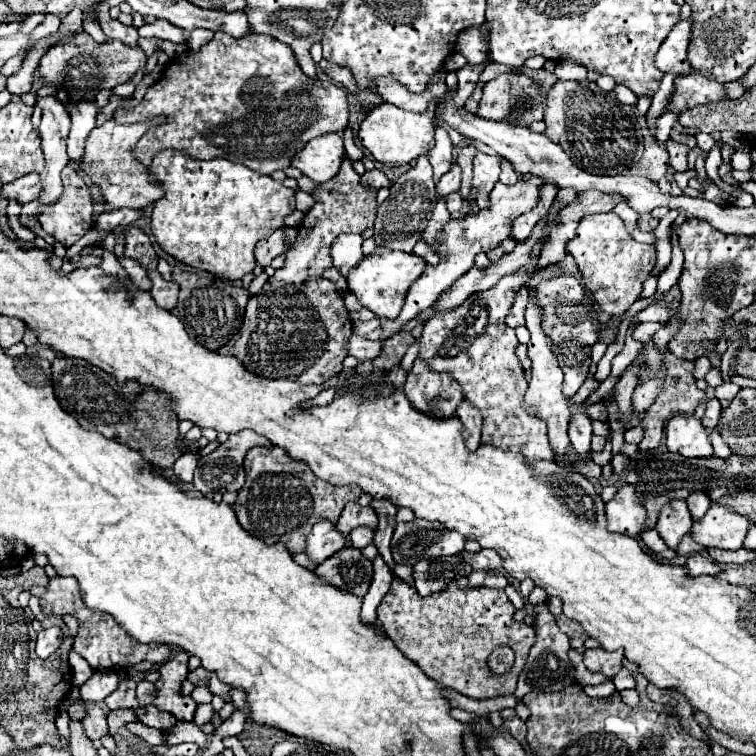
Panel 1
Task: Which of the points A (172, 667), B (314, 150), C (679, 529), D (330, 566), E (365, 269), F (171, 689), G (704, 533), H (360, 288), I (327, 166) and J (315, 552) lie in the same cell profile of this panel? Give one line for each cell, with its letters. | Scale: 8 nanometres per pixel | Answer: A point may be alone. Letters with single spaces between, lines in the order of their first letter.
A F
B I
C
D
E H
G
J

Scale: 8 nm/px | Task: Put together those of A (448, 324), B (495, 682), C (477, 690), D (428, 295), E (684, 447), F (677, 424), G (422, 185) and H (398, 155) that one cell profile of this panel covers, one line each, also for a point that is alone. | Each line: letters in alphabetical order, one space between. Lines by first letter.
A
B C
D
E F
G
H

